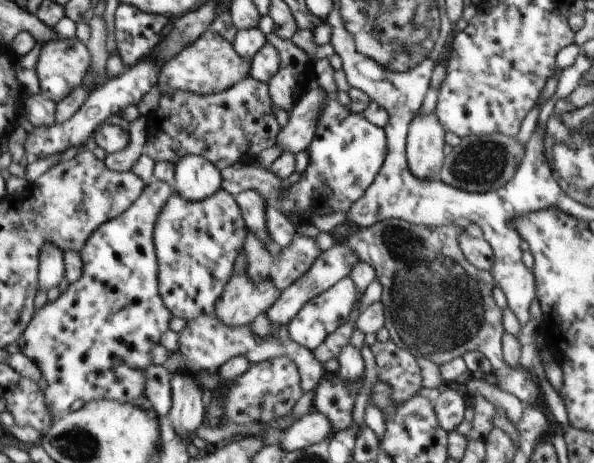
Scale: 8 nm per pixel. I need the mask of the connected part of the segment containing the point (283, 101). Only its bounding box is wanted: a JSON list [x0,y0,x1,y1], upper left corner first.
[266,33,315,112]

